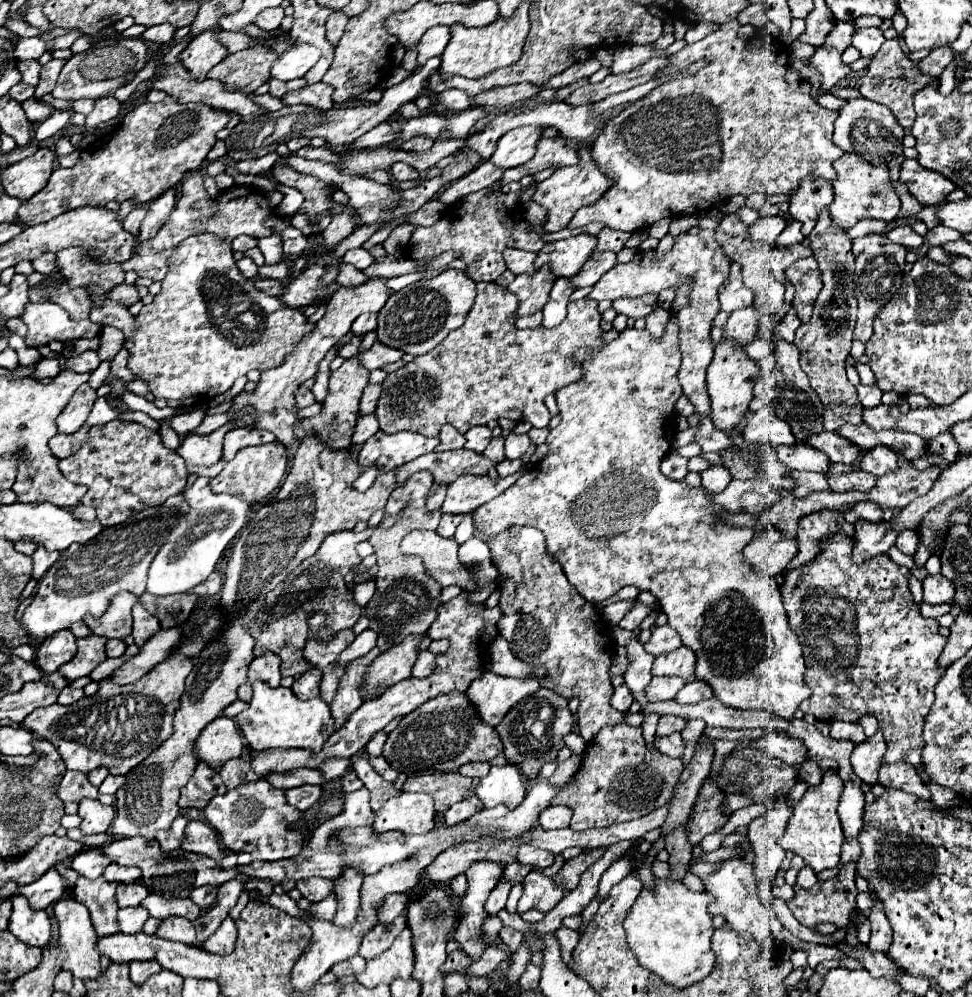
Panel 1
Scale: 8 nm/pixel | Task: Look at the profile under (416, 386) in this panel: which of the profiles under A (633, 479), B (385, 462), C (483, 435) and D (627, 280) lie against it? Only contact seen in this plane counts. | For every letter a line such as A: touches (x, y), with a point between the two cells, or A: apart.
A: touches (581, 365)
B: touches (408, 430)
C: touches (474, 425)
D: touches (593, 299)

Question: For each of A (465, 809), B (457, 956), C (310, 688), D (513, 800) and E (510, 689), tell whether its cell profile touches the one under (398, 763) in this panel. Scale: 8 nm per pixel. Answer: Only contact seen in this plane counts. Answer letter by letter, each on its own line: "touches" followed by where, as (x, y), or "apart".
A: apart
B: apart
C: apart
D: touches (498, 764)
E: touches (477, 711)

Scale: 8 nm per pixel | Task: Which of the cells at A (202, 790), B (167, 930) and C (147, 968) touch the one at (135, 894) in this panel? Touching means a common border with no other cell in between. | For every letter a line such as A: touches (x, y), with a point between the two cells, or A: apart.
A: apart
B: apart
C: apart

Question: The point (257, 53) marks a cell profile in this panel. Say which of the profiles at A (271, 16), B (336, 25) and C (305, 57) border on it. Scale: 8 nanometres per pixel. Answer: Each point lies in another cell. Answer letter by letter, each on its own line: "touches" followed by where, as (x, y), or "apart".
A: apart
B: apart
C: touches (272, 64)

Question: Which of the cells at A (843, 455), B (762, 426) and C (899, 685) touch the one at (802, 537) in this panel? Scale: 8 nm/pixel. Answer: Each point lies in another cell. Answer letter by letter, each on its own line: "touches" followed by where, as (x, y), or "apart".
A: apart
B: apart
C: touches (819, 548)

